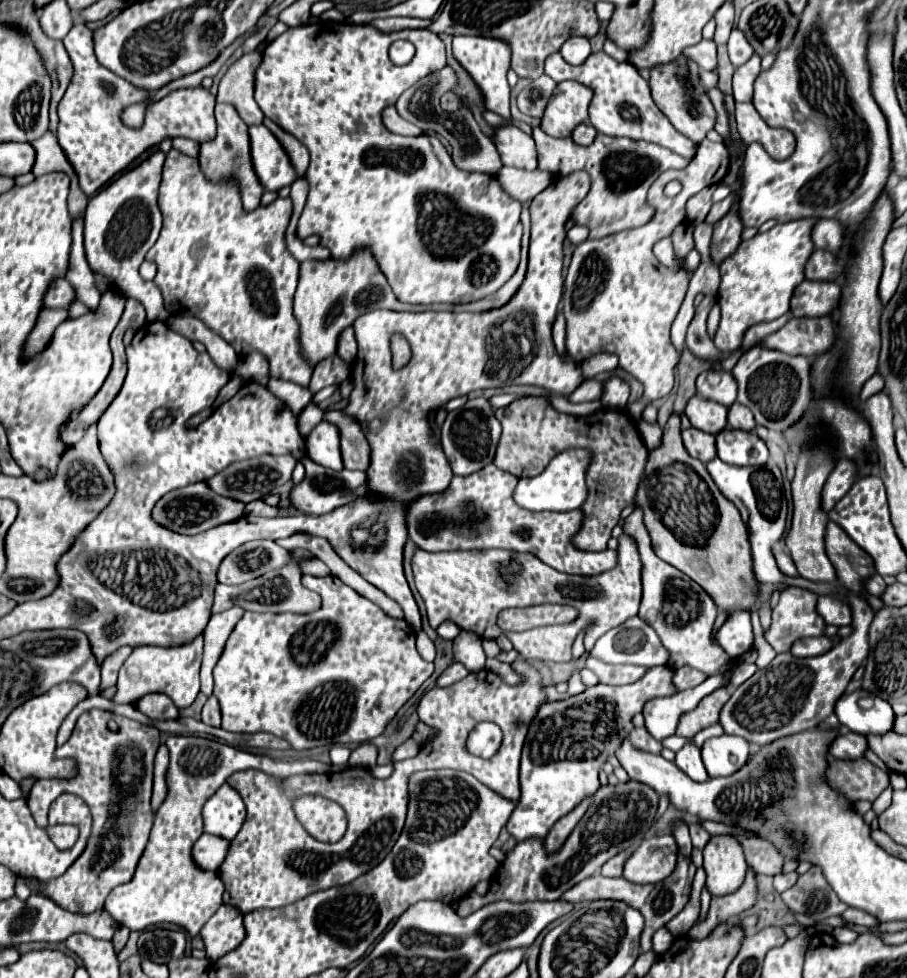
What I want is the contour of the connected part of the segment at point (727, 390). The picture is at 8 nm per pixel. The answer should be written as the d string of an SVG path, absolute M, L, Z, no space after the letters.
M722 372L720 384L710 386L706 382L706 374L700 374L696 380L696 392L706 400L714 400L714 402L730 408L736 402L736 380L730 372Z

